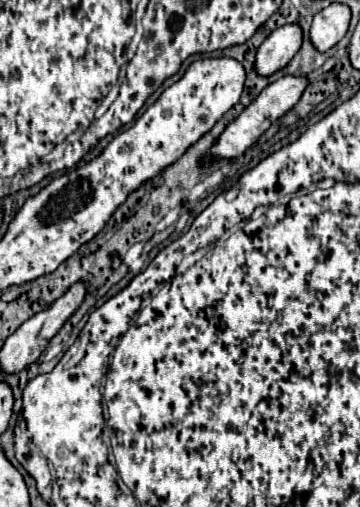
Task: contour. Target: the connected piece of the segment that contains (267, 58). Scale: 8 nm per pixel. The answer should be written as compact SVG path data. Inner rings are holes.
M286 24L276 28L258 48L256 52L256 72L260 76L270 76L282 70L302 44L302 28L300 24Z

